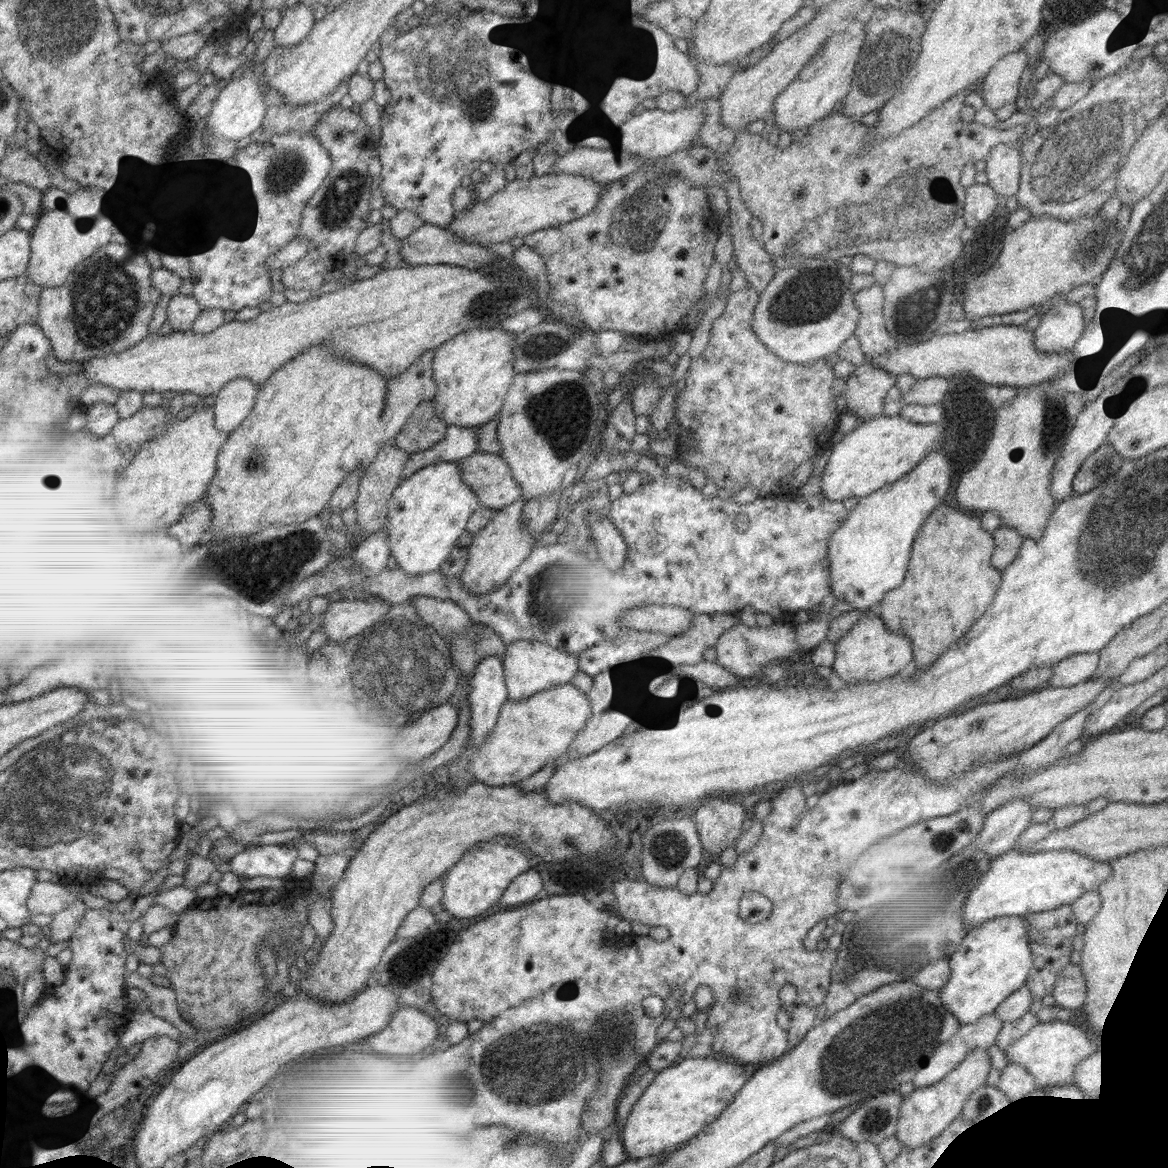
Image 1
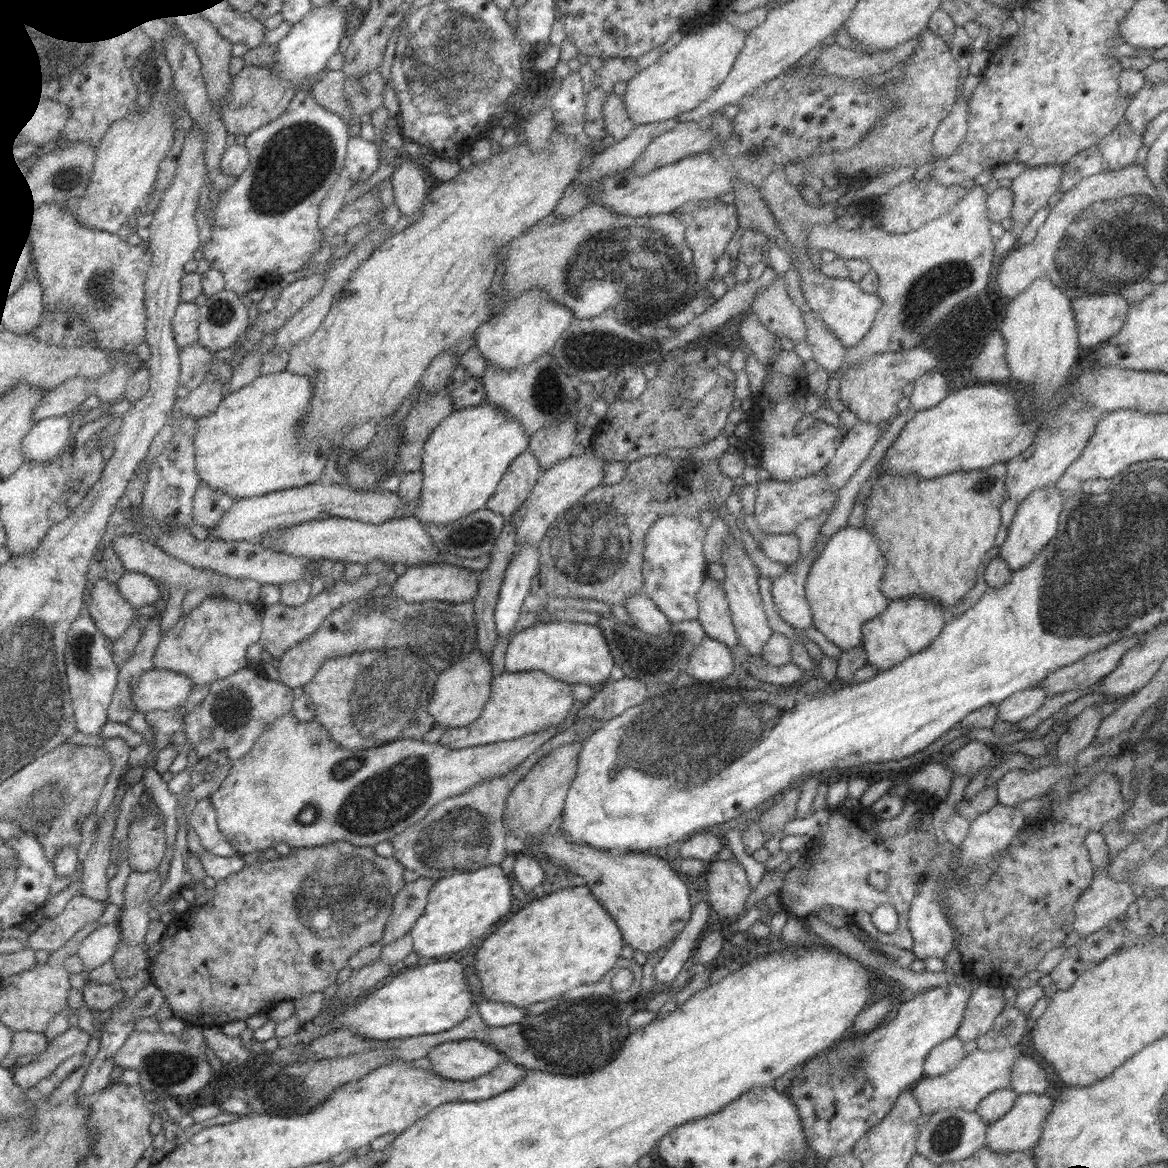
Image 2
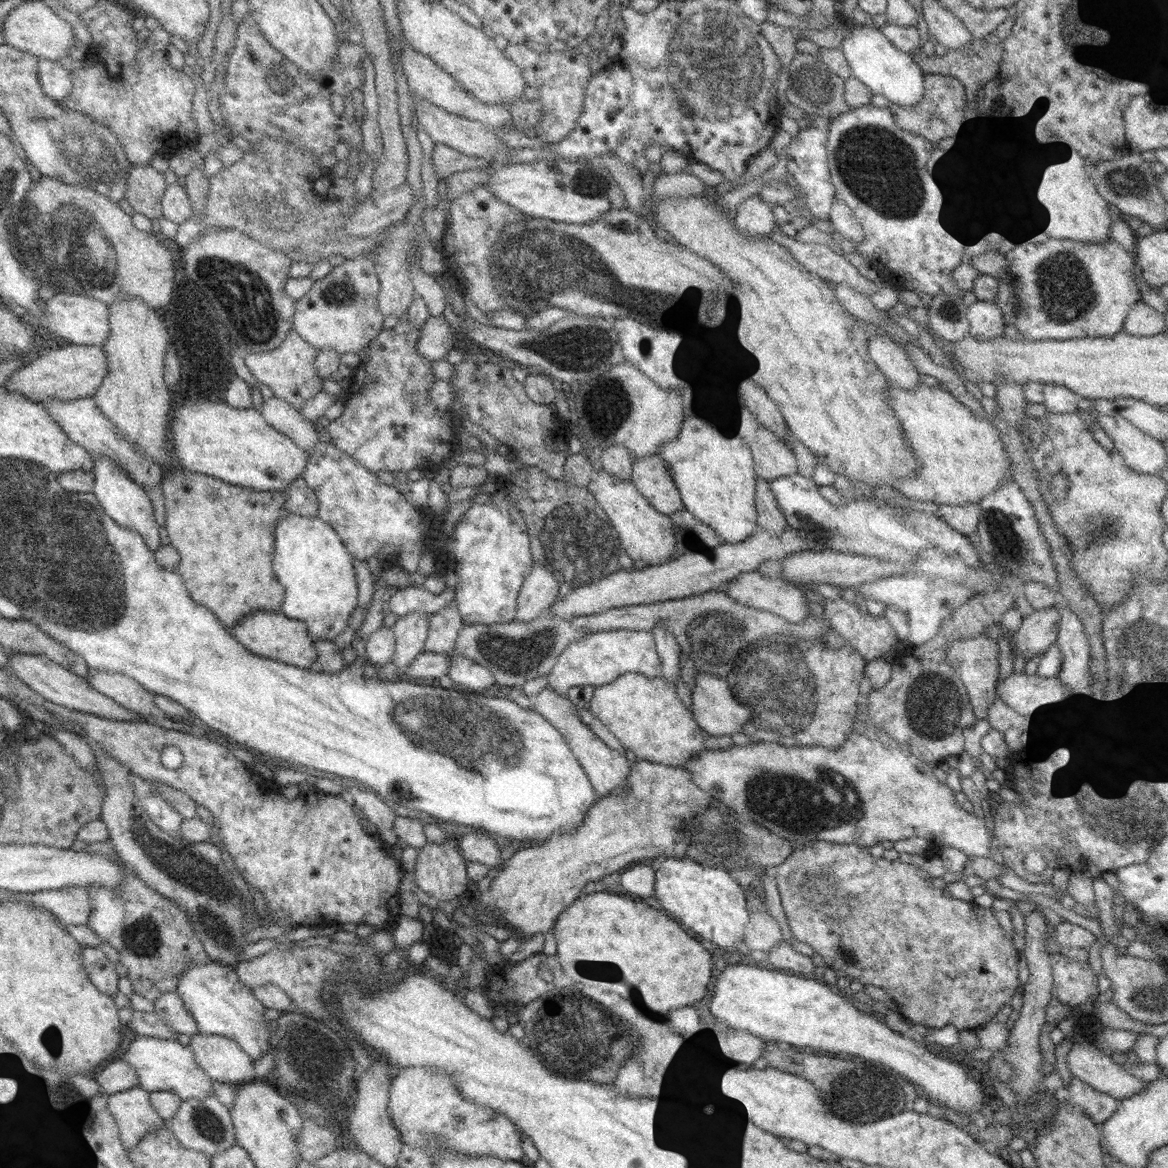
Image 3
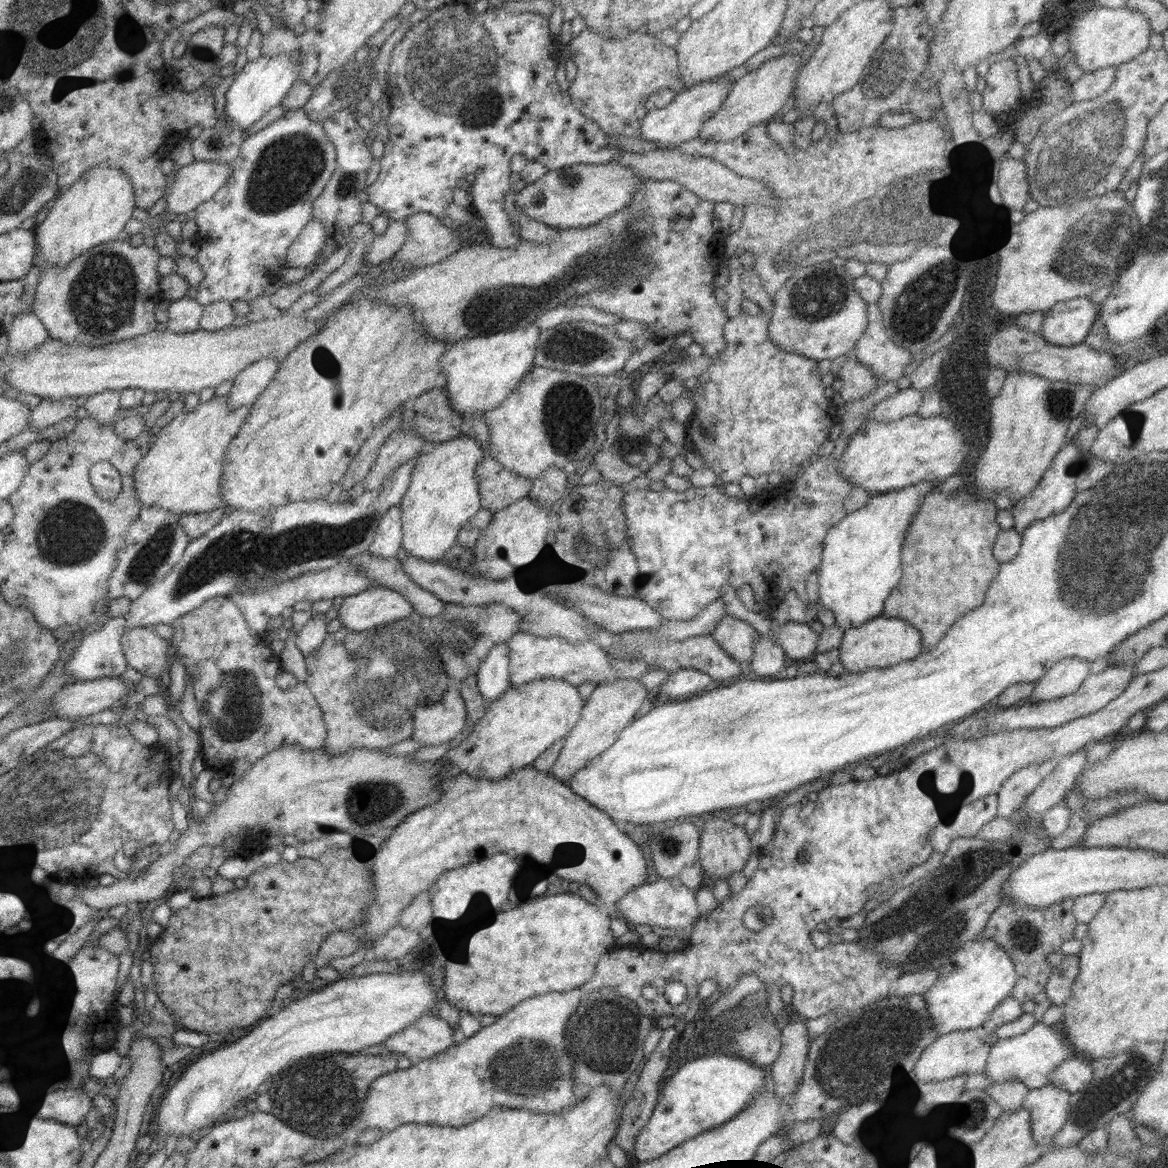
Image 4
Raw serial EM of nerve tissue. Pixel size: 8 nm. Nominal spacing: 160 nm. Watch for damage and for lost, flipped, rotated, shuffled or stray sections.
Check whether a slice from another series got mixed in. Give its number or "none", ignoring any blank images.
none

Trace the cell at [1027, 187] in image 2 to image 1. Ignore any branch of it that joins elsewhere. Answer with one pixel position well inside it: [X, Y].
[1002, 164]

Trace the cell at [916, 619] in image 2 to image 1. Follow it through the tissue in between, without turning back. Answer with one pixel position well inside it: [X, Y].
[869, 654]

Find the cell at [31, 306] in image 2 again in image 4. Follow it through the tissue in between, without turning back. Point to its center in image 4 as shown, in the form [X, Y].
[26, 333]

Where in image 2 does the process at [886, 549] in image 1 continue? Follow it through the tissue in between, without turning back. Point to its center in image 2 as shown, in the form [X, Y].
[842, 593]

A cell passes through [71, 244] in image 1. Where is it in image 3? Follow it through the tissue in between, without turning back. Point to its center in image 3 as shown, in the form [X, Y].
[1064, 201]

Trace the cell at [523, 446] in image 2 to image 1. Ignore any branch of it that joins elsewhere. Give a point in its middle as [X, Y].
[426, 513]

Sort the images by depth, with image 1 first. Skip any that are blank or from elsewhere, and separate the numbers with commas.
1, 4, 3, 2

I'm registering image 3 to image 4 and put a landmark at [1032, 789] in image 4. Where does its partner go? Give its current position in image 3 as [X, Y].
[135, 789]

